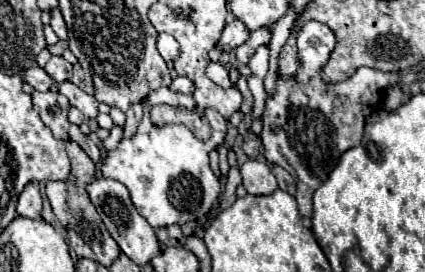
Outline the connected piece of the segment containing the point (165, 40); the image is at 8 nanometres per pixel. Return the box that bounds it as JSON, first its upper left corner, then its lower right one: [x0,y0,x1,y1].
[157,34,177,60]

